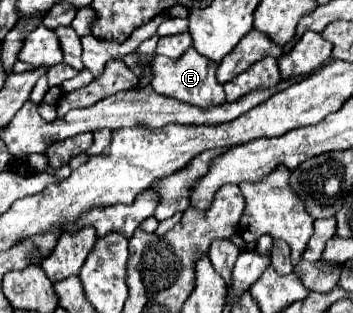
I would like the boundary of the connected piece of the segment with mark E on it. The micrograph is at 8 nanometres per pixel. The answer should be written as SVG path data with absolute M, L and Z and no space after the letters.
M189 48L179 60L171 60L171 58L155 54L151 58L151 62L149 62L149 70L151 70L151 86L153 86L153 90L157 94L177 98L181 102L201 106L201 108L219 106L219 104L227 102L223 86L215 78L217 64L209 62L207 58L203 58L195 48Z

